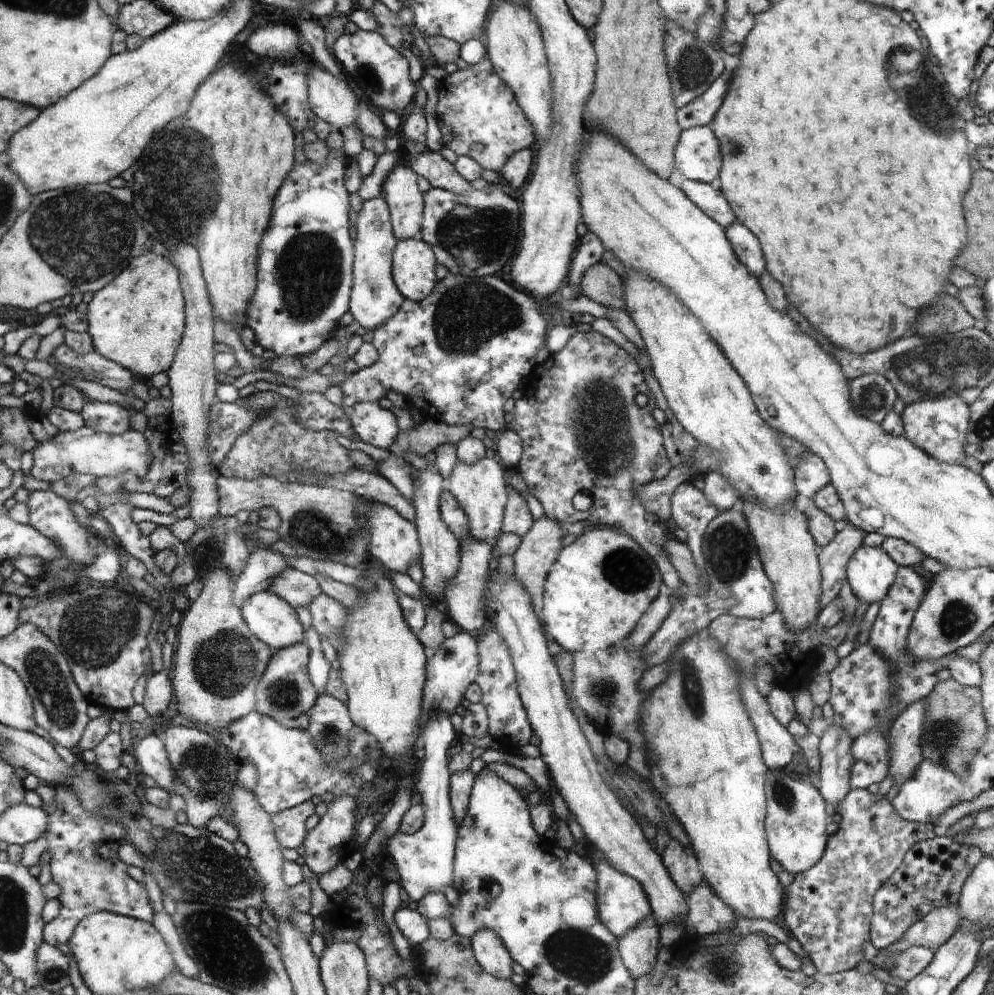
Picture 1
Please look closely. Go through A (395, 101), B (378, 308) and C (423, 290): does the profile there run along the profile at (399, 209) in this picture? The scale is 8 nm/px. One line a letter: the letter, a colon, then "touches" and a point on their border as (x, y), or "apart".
A: apart
B: touches (391, 216)
C: touches (409, 238)

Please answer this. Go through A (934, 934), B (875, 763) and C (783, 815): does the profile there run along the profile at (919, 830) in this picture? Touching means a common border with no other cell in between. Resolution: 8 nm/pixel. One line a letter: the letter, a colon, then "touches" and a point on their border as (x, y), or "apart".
A: apart
B: touches (858, 788)
C: touches (809, 869)

